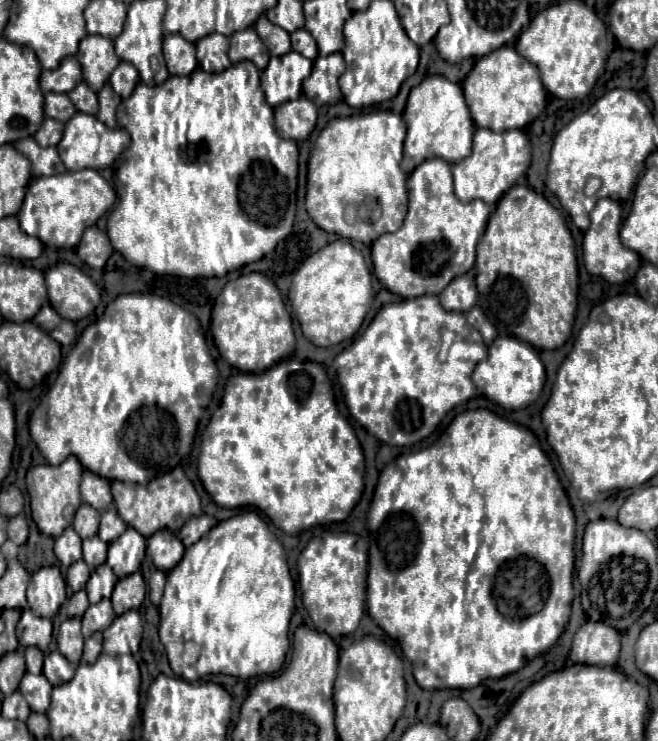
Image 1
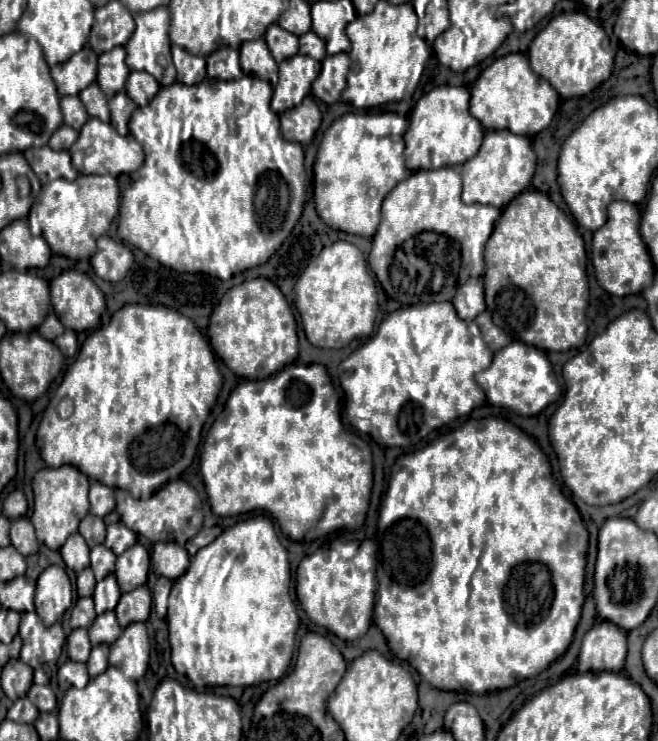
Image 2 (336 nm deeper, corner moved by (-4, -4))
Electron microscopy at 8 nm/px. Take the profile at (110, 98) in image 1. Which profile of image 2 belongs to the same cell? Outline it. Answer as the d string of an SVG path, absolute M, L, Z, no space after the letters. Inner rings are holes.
M119 92L117 96L113 96L109 100L109 110L111 110L111 124L117 128L117 132L121 132L121 136L129 134L127 122L131 118L131 114L135 112L137 104L133 100L129 100L129 96L125 92Z

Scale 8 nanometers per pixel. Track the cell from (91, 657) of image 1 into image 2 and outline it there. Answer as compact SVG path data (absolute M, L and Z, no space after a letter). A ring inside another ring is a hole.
M99 644L99 646L93 648L93 652L91 652L89 660L87 660L87 668L89 668L89 676L91 678L95 678L101 672L105 672L105 668L109 666L107 656L109 656L109 646L107 644Z

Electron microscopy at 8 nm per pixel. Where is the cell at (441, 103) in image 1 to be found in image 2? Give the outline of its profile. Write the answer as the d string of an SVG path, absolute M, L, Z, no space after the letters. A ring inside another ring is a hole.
M437 86L415 104L405 132L405 164L411 172L459 166L477 154L485 130L481 122L471 116L469 100L471 94L465 86Z

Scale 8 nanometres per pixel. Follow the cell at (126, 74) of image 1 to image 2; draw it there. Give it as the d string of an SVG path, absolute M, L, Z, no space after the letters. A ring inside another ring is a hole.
M135 70L131 72L131 76L129 76L127 84L125 84L127 96L139 106L147 106L151 102L151 98L159 92L159 88L161 88L159 82L151 74L135 72Z

